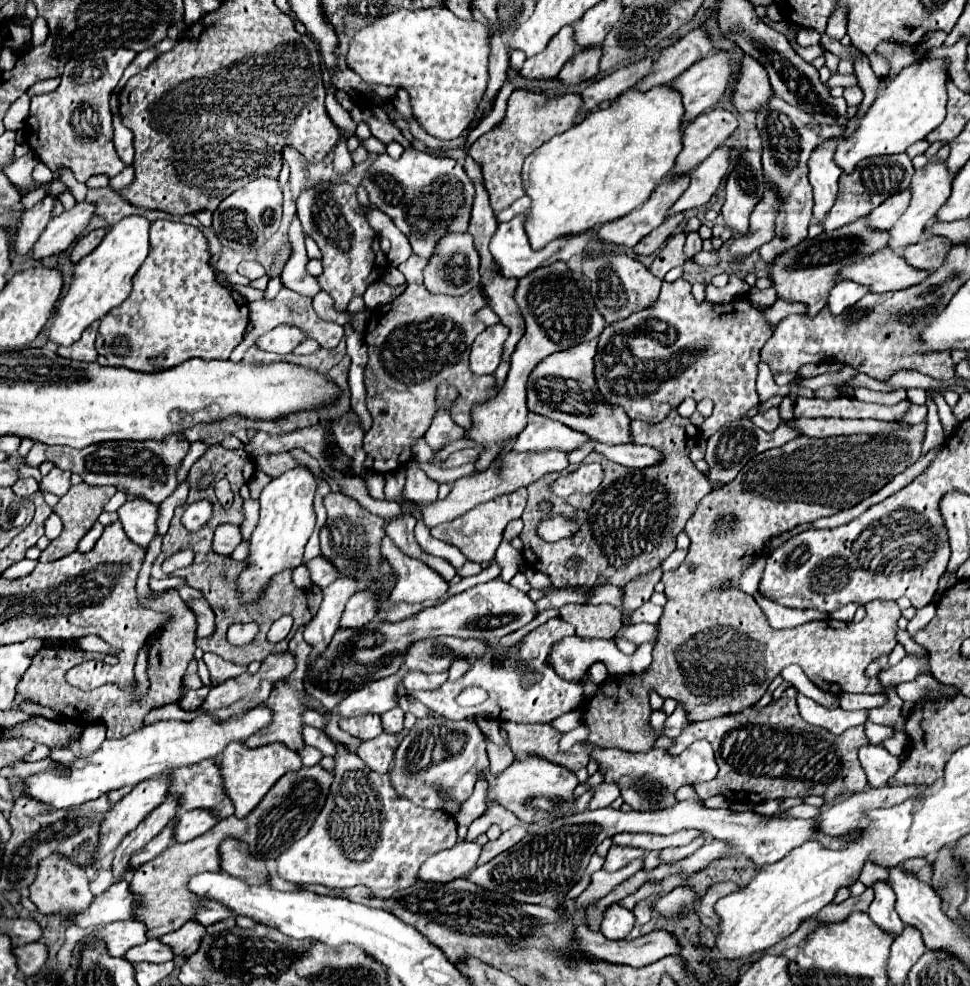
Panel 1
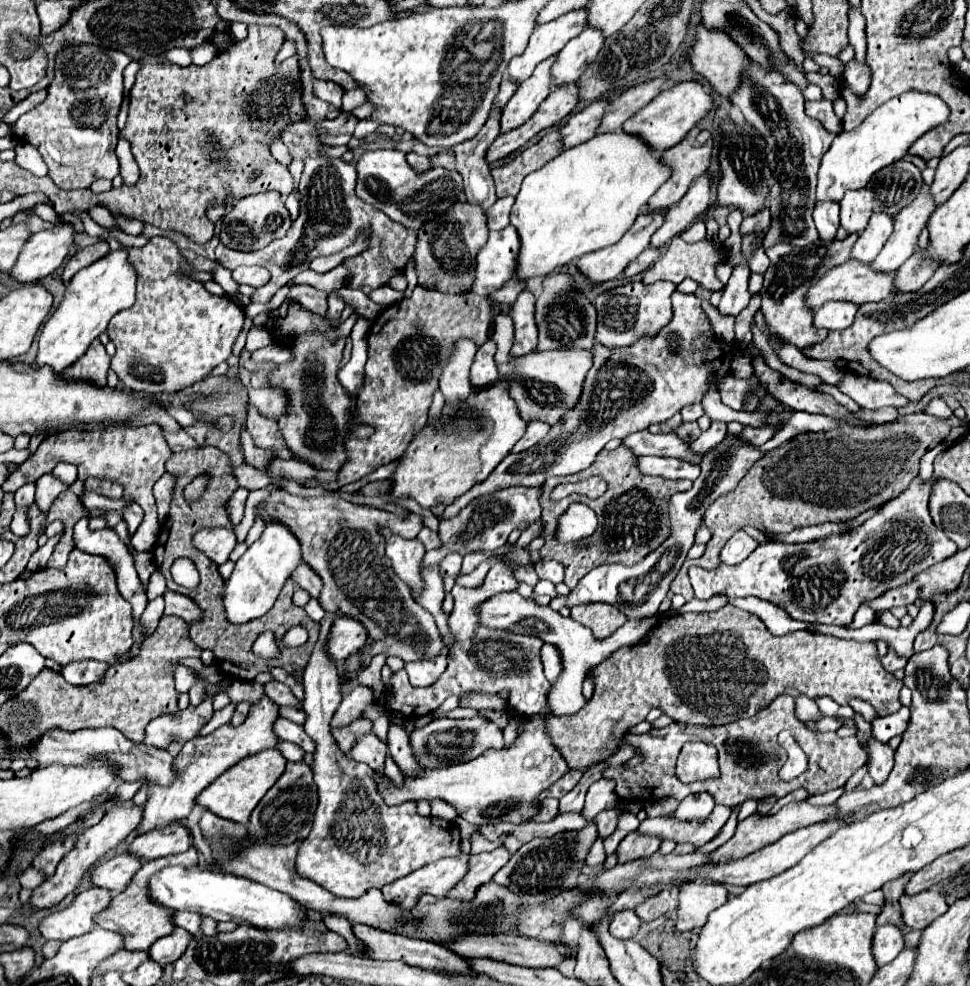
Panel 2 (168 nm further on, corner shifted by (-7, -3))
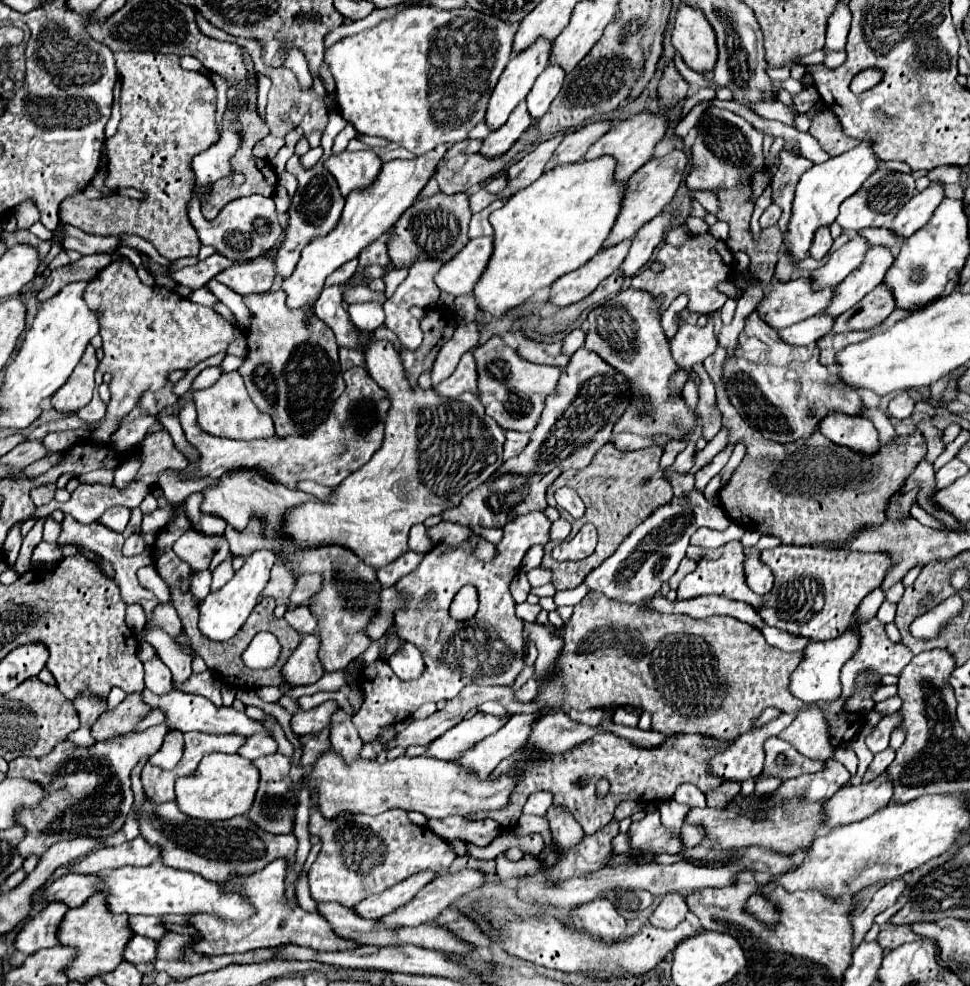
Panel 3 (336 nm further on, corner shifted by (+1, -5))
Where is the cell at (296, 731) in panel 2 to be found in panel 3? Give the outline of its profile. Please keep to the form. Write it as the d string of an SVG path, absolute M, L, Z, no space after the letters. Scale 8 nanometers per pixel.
M149 689L143 691L143 699L145 703L149 703L151 707L155 709L161 709L167 713L167 723L173 723L173 729L179 729L179 731L203 731L203 733L237 733L237 735L243 735L243 737L251 737L259 731L271 735L271 731L257 719L251 719L247 717L245 713L239 713L235 711L233 707L217 707L213 705L209 699L201 697L201 695L191 695L191 693L183 693L183 691L171 691L163 697L159 695L153 695Z

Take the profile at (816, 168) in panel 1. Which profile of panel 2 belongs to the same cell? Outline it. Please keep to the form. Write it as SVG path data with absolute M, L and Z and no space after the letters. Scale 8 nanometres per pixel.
M825 201L815 207L813 211L813 221L819 233L821 241L833 241L835 233L839 229L839 203Z

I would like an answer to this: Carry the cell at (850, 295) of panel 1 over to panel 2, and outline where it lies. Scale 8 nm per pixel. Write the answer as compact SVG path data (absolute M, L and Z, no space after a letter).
M829 301L827 305L823 305L821 309L815 311L813 325L815 325L815 329L827 329L827 331L845 329L845 327L849 327L851 321L855 319L857 309L859 309L859 307L857 307L855 303Z

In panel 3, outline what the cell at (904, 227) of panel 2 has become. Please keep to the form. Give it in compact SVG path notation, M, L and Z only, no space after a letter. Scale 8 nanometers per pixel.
M885 245L871 247L867 251L861 267L851 271L849 277L845 277L835 287L835 297L825 313L831 313L837 317L843 311L847 311L849 307L853 307L857 301L861 301L863 295L873 291L873 287L877 287L883 281L883 277L889 271L889 267L893 265L893 261L895 261L895 255L889 247L885 247Z

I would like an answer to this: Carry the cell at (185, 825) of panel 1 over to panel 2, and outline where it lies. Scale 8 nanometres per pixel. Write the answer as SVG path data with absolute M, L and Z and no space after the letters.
M165 825L165 829L155 829L153 833L143 833L135 837L127 847L125 853L137 857L139 861L151 861L157 857L167 857L175 853L183 853L189 849L191 835L189 831L179 825Z

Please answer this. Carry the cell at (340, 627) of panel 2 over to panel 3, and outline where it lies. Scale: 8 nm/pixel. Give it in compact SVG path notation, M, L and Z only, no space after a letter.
M303 635L301 645L297 651L289 657L289 661L283 667L285 675L285 687L293 685L309 685L321 679L323 667L319 659L319 649L321 649L321 639L319 635Z

